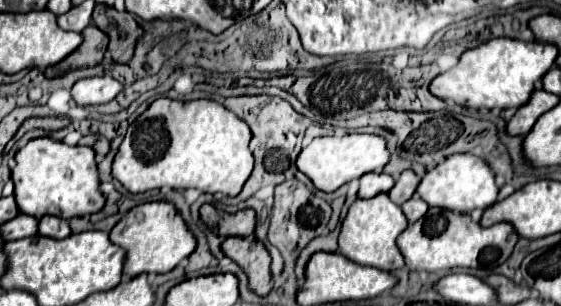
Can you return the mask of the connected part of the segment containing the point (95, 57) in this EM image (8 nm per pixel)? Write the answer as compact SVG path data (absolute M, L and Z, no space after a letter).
M91 24L89 28L85 28L83 32L83 44L71 52L67 58L63 58L59 64L49 66L45 70L47 78L55 78L61 76L69 70L77 70L77 68L87 68L87 66L97 66L103 60L103 54L107 50L107 36L95 26Z

